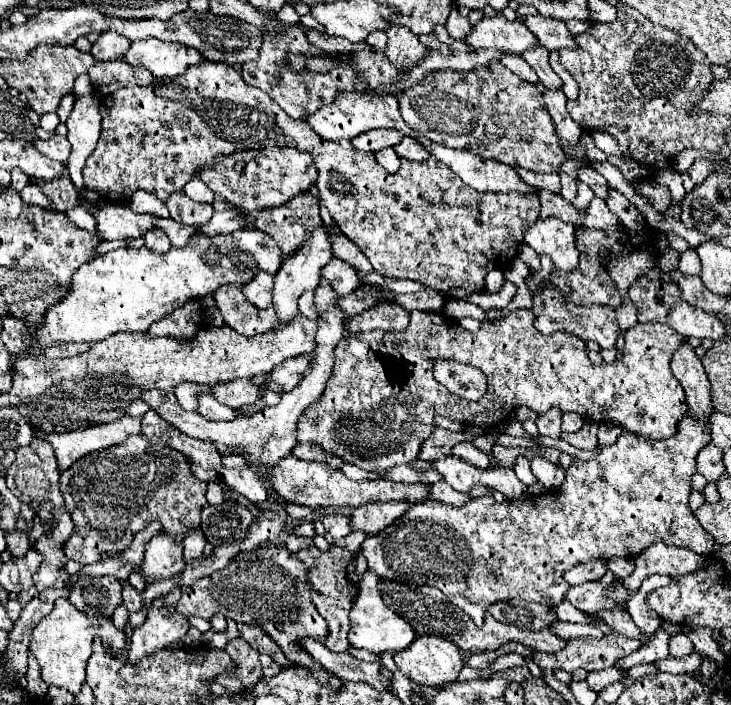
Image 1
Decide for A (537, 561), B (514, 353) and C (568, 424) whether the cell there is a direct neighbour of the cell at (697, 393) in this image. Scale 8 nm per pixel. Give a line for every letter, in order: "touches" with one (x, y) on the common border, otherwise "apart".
A: touches (694, 418)
B: touches (677, 378)
C: apart

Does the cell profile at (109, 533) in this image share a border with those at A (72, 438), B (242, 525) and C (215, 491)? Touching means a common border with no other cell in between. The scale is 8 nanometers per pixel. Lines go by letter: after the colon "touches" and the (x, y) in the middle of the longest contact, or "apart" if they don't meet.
A: touches (99, 450)
B: touches (199, 516)
C: touches (205, 493)

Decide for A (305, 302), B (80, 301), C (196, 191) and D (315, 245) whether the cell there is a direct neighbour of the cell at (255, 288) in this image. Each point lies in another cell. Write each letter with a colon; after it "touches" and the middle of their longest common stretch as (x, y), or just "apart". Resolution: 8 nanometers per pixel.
A: apart
B: touches (257, 274)
C: apart
D: touches (272, 290)

